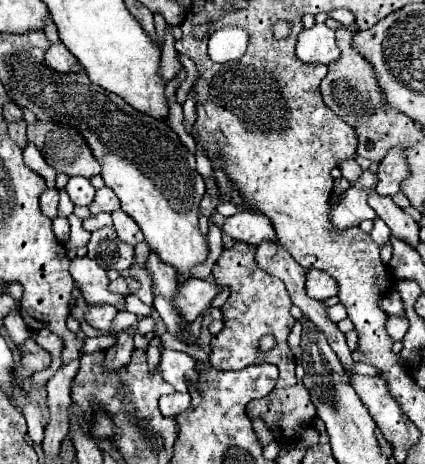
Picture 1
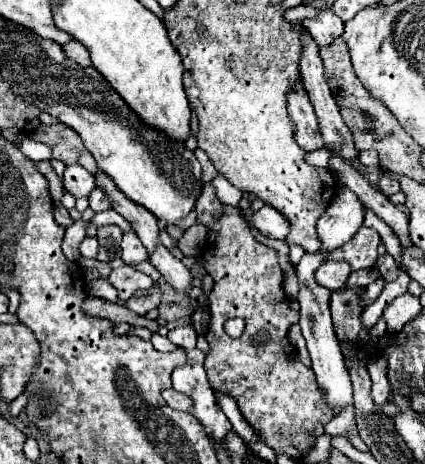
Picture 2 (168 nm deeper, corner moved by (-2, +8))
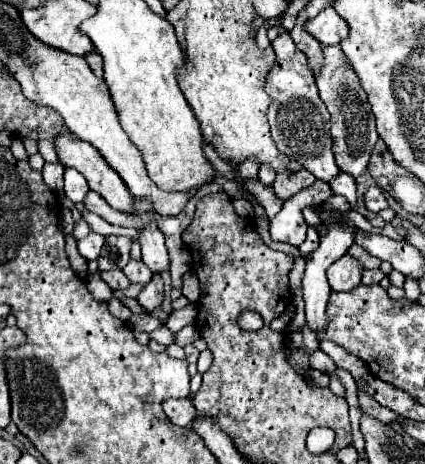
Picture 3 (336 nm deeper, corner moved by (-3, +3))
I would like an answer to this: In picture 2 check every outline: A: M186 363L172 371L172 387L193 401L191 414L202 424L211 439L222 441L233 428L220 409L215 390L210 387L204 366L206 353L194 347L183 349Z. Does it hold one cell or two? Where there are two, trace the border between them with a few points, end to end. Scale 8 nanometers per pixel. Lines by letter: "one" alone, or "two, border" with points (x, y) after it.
A: one

